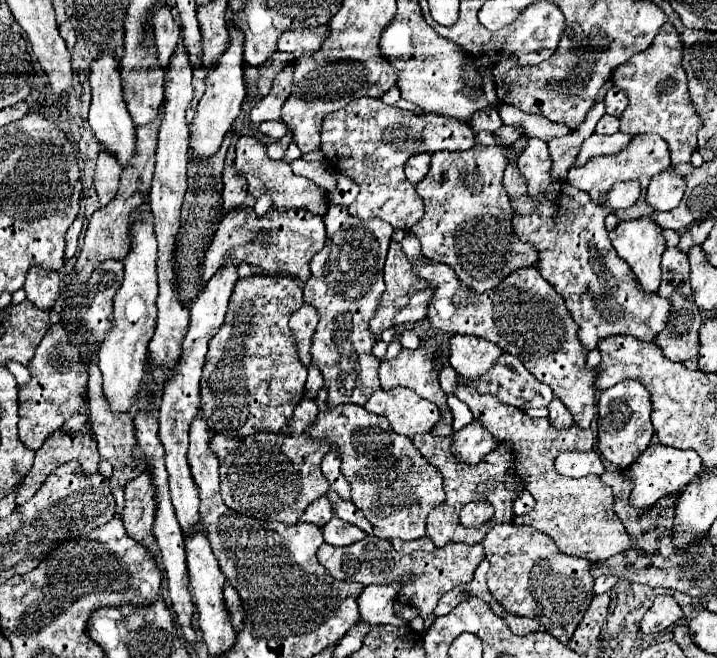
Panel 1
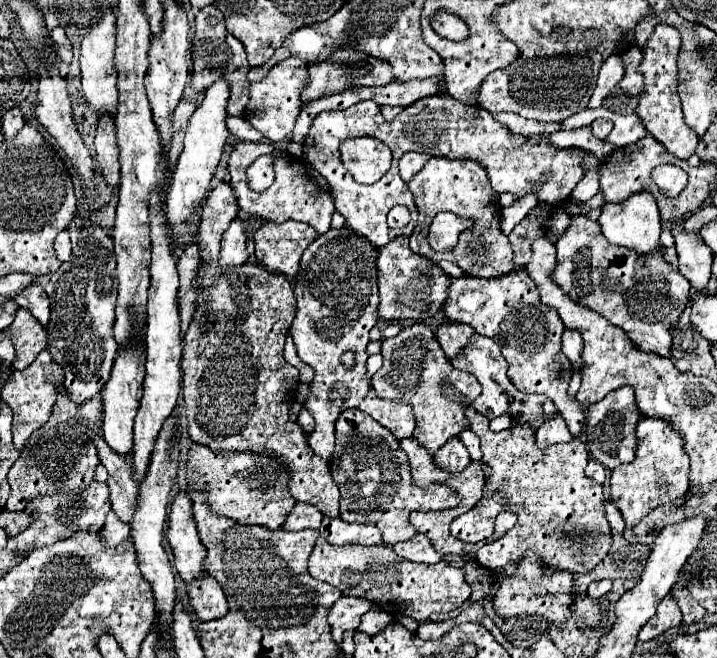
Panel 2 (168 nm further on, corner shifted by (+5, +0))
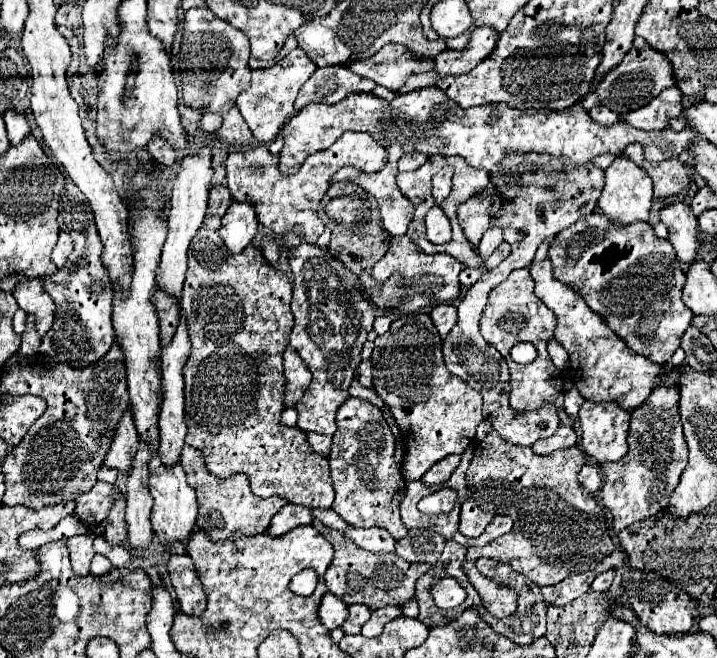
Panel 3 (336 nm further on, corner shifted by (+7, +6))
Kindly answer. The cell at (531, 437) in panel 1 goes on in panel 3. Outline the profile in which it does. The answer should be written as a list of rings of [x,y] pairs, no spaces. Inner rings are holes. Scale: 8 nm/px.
[[[496,432],[488,434],[474,450],[466,472],[468,494],[462,502],[460,520],[492,520],[496,514],[506,514],[514,520],[514,528],[484,548],[468,548],[467,553],[478,556],[472,560],[484,556],[510,564],[512,570],[538,586],[594,570],[614,550],[614,544],[604,510],[578,484],[578,472],[584,462],[586,458],[578,446],[538,456],[528,446],[504,442]]]

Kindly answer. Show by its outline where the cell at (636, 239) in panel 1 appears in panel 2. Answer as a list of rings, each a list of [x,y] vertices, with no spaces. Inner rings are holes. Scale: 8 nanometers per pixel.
[[[638,192],[626,198],[622,204],[604,204],[598,222],[602,226],[604,238],[610,244],[632,248],[640,254],[648,254],[660,248],[660,214],[656,200],[654,196],[650,196],[650,192]]]

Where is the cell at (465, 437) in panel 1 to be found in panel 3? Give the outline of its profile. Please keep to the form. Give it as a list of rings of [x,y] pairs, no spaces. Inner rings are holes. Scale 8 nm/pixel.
[[[452,454],[448,458],[442,458],[440,462],[436,462],[432,466],[432,470],[428,470],[424,476],[422,476],[422,482],[426,482],[428,486],[432,484],[442,484],[450,478],[450,474],[456,470],[456,466],[460,464],[460,456],[458,454]]]

